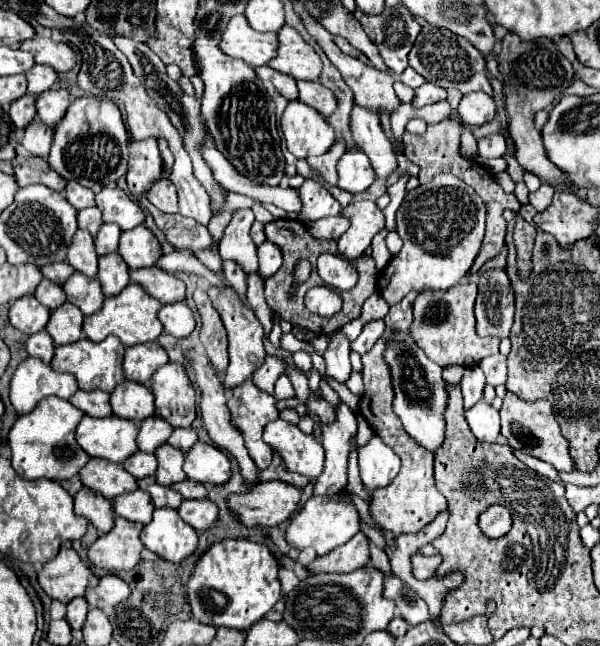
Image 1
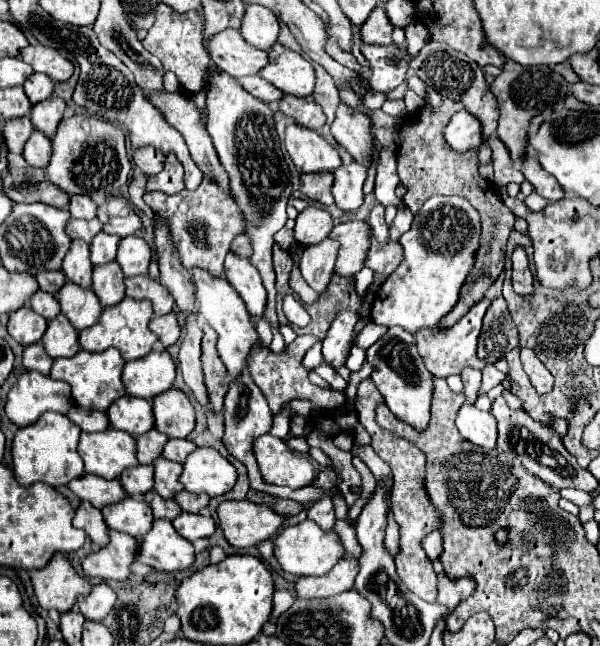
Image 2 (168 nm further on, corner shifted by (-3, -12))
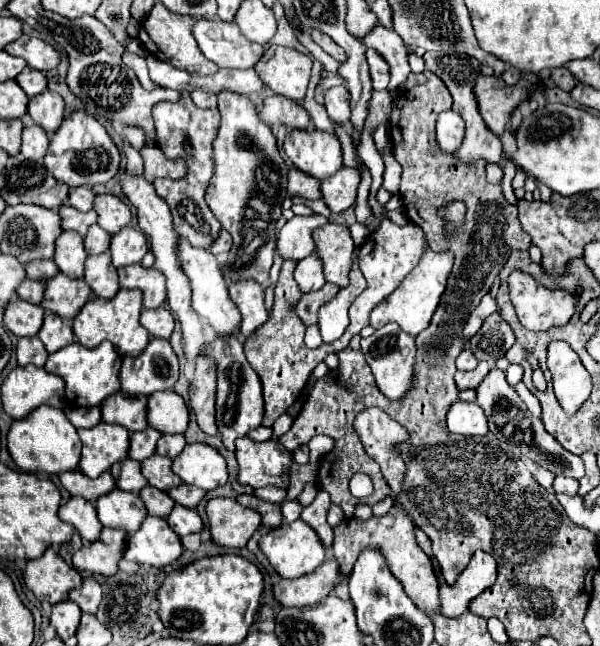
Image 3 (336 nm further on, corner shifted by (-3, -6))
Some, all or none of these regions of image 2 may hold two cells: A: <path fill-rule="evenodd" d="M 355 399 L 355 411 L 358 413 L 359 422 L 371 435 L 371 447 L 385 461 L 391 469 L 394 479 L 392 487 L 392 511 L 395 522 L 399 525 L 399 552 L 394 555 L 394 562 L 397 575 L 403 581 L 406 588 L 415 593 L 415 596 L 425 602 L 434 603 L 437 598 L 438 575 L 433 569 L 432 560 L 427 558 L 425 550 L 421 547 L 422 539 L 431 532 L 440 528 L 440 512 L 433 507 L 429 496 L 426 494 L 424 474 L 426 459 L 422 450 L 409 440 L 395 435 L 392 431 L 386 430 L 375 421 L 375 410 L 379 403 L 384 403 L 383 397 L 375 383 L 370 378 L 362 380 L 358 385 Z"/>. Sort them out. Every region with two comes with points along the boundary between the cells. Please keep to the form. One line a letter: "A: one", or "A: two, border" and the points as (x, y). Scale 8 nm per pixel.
A: one

